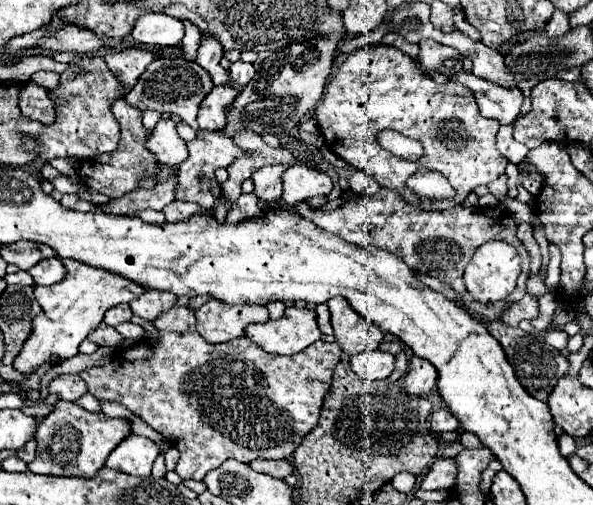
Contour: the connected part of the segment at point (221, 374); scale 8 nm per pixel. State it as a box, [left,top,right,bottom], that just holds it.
[80,306,342,480]

